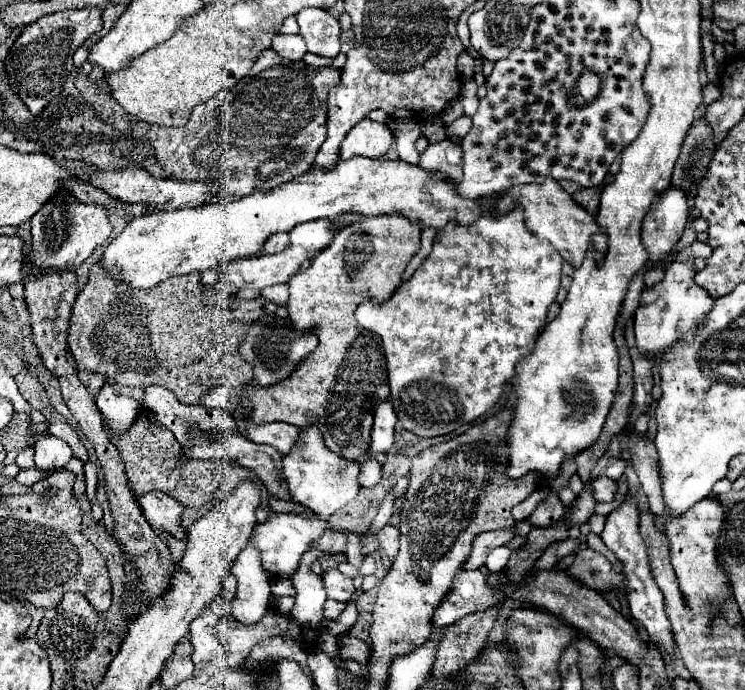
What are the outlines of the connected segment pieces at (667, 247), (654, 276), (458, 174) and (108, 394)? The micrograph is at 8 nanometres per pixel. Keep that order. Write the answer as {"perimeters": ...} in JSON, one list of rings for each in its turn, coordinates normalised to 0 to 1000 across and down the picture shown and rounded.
{"perimeters":[[[[895,271],[877,294],[863,326],[863,352],[874,378],[890,375],[911,349],[922,323],[922,283]]],[[[883,387],[868,393],[864,399],[864,412],[867,416],[875,416],[879,412],[885,410],[893,399],[893,390]]],[[[603,201],[581,207],[565,222],[562,242],[576,251],[592,251],[603,265],[616,265],[621,257],[619,213]]],[[[141,555],[136,561],[128,584],[130,584],[141,613],[157,628],[168,628],[189,593],[189,587],[181,578],[162,572],[160,567],[154,567],[154,561],[149,555]]]]}

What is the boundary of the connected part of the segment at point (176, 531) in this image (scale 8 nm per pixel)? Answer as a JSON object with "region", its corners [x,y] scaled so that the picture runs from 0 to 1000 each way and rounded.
{"region":[[[200,712],[184,720],[184,729],[195,746],[195,752],[208,764],[219,767],[232,778],[248,781],[248,767],[243,764],[243,743],[246,732],[216,712]]]}

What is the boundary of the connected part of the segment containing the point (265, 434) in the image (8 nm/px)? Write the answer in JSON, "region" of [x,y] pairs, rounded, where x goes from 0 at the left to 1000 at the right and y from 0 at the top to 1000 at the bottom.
{"region":[[[334,599],[329,601],[326,613],[332,619],[334,636],[345,639],[348,645],[366,645],[366,651],[372,651],[377,659],[391,657],[393,645],[401,639],[401,628],[404,622],[388,613],[358,613],[358,616],[340,616],[334,610]]]}

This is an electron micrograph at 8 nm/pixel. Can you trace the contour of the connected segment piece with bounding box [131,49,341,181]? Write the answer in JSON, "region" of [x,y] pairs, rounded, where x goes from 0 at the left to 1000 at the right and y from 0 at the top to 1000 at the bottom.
{"region":[[[358,71],[313,129],[299,129],[264,152],[251,181],[211,184],[181,175],[176,193],[181,201],[197,201],[205,210],[208,230],[227,248],[230,259],[272,262],[291,254],[289,236],[297,236],[297,245],[315,245],[315,233],[321,245],[383,242],[383,254],[396,257],[417,245],[436,204],[439,138],[455,120],[455,112],[455,100],[412,97],[407,88],[380,86]]]}

